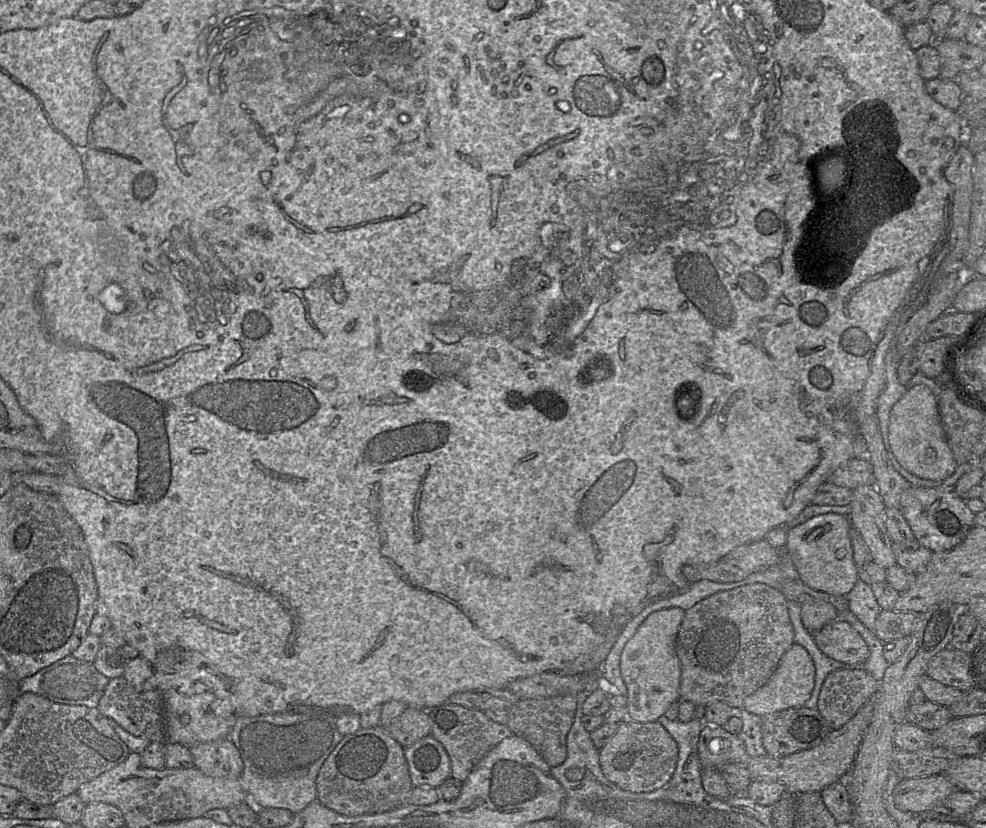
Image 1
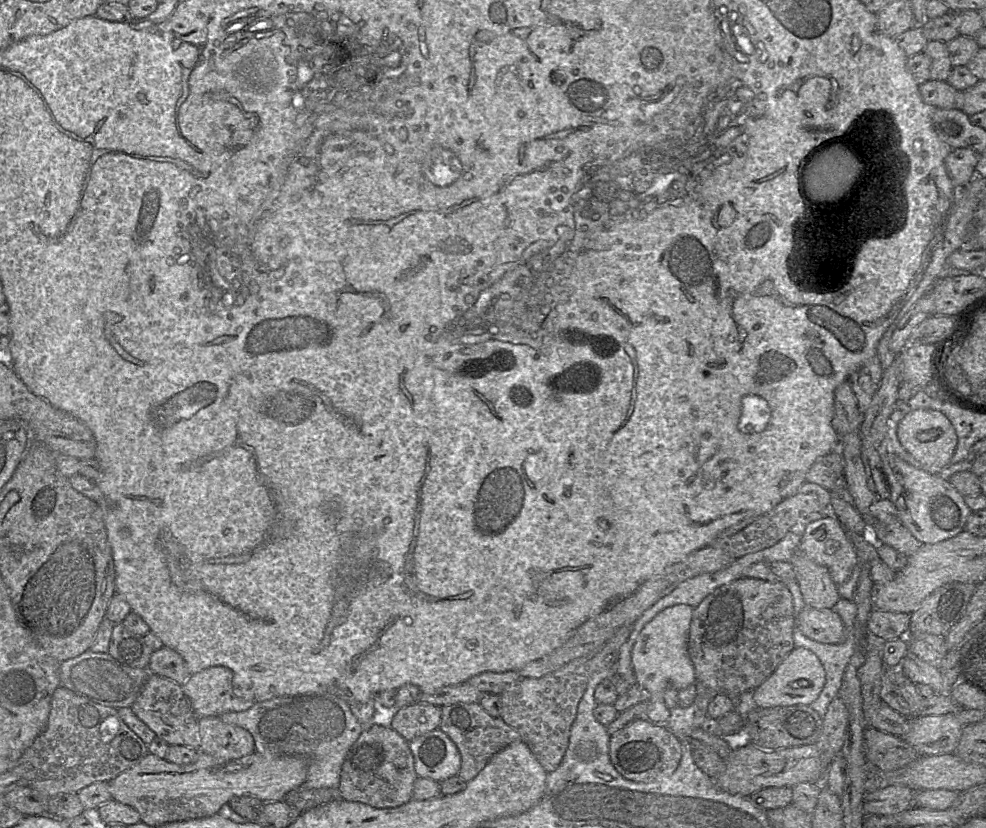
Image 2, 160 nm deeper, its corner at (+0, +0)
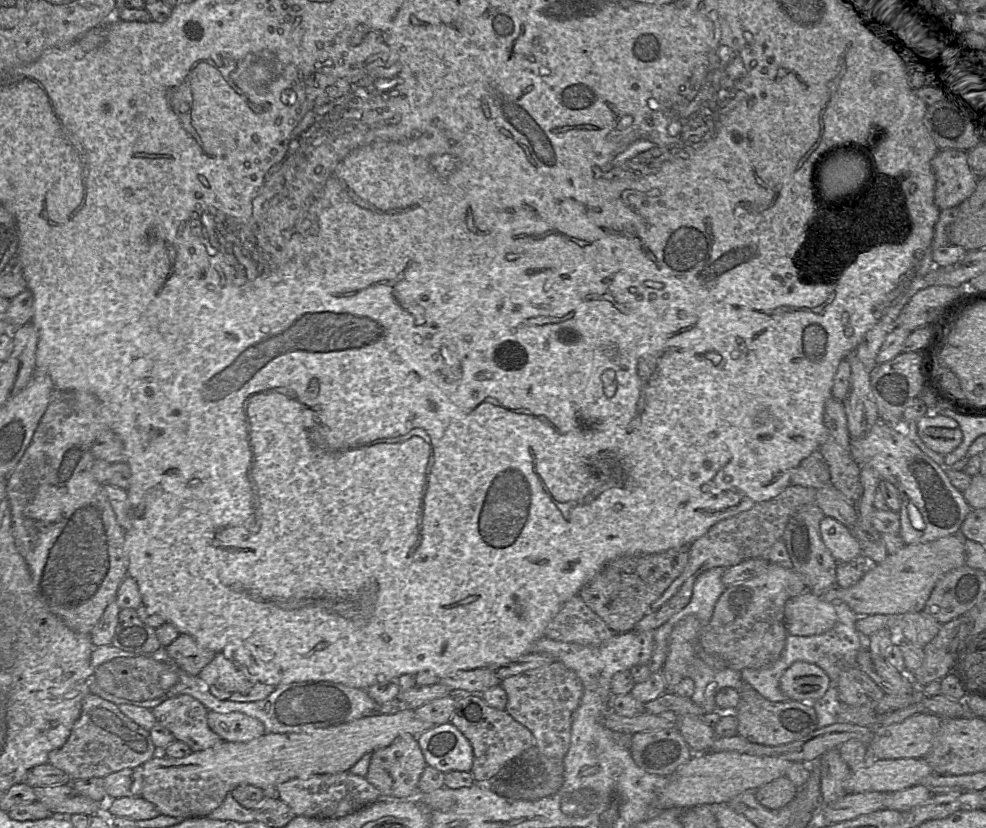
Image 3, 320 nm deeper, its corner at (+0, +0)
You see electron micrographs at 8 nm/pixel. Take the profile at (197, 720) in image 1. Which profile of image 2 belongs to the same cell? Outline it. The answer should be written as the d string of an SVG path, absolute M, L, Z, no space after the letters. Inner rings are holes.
M213 666L191 675L182 685L182 690L199 719L204 717L217 717L229 712L246 711L255 702L238 698L233 692L232 681L233 673L229 668Z

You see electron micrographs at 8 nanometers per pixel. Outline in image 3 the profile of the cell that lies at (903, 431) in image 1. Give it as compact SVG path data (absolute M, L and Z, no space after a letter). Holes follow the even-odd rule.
M929 412L916 422L916 426L922 442L942 455L956 449L963 439L958 422L939 412Z

